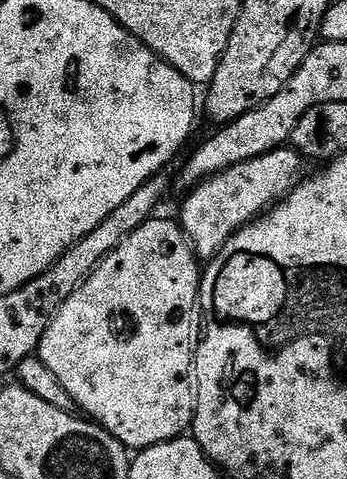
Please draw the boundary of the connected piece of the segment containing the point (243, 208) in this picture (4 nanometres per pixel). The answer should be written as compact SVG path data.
M291 149L271 151L262 157L254 157L242 165L234 165L222 173L211 175L210 178L204 180L197 187L191 188L185 194L188 196L184 199L184 208L180 211L178 222L197 256L204 261L211 259L213 255L217 255L222 249L222 245L226 245L229 237L242 230L252 220L260 218L273 204L283 199L302 178L300 163L302 164L301 156Z

